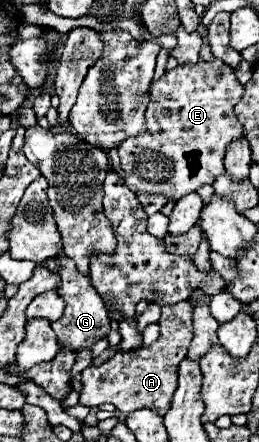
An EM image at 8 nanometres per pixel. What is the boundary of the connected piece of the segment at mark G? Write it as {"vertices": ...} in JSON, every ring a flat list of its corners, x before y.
{"vertices":[[60,252,56,258,50,258,50,260,42,262,42,266,58,270,58,274,60,274,60,286,56,288,56,292,66,302,66,310,64,310,62,318,58,318,56,322,52,322,52,330,58,336,58,344,62,348,82,350,82,348,92,348,98,340,106,338,108,332,110,332,108,310,106,310,102,298,100,298,100,294,96,294,96,288,90,284,90,278,86,274,80,274,76,270,76,264,64,252]]}

